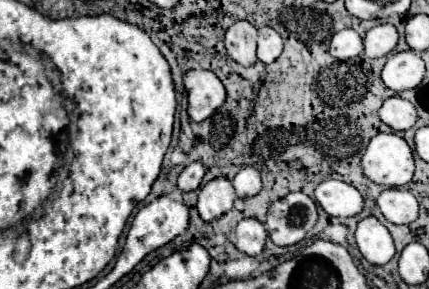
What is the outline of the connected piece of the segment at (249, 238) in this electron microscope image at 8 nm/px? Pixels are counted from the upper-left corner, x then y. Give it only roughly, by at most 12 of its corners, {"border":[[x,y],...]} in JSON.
{"border":[[242,219],[234,245],[246,255],[260,255],[266,229],[258,219]]}

